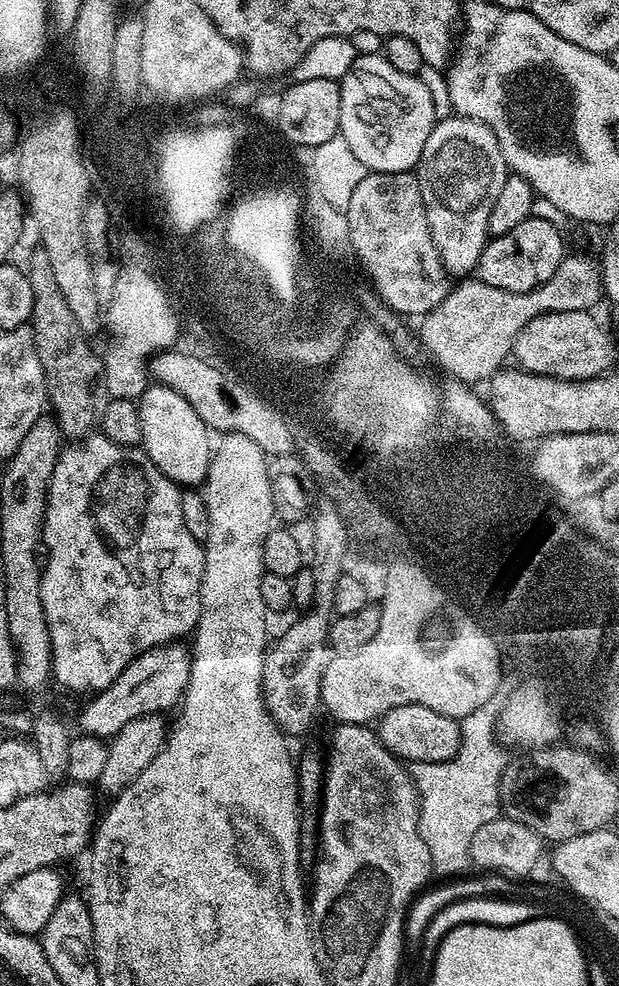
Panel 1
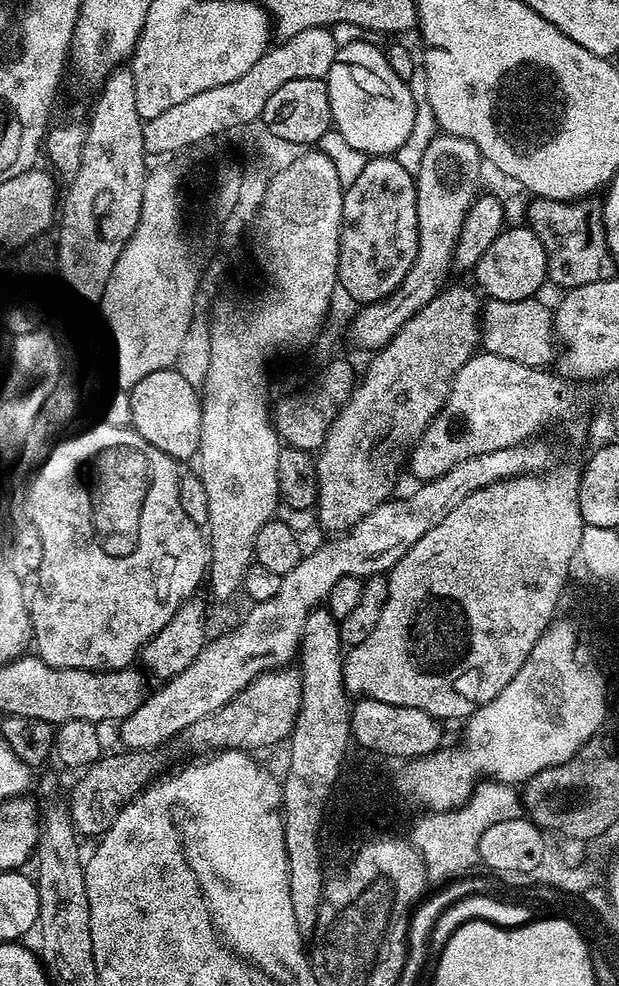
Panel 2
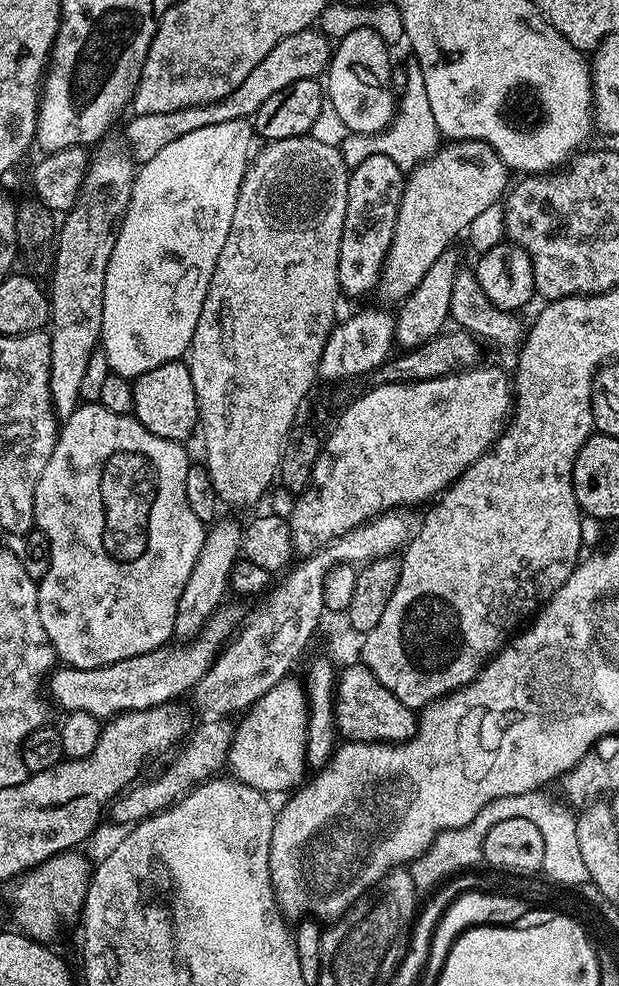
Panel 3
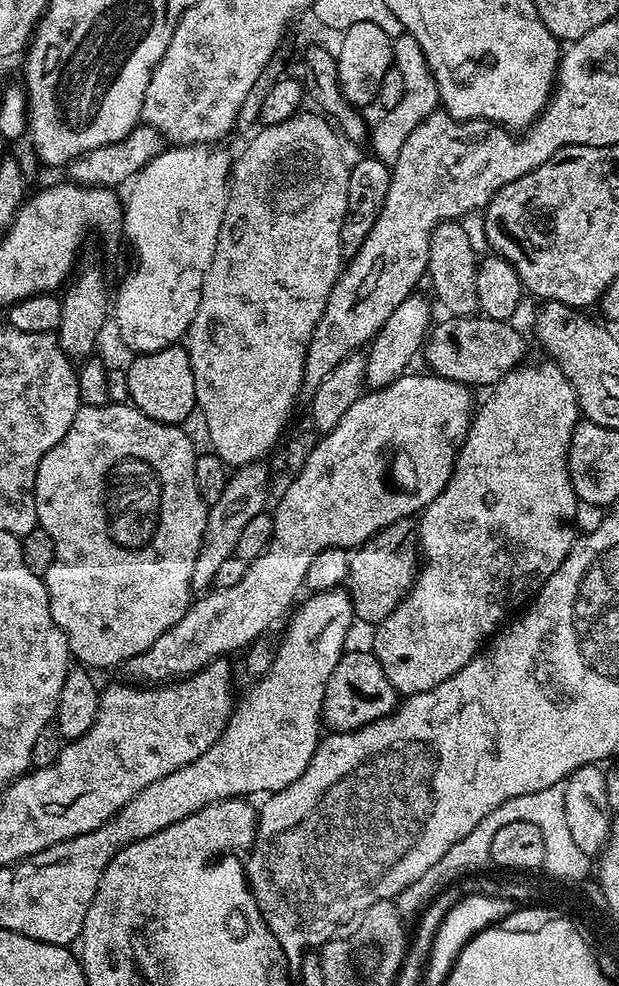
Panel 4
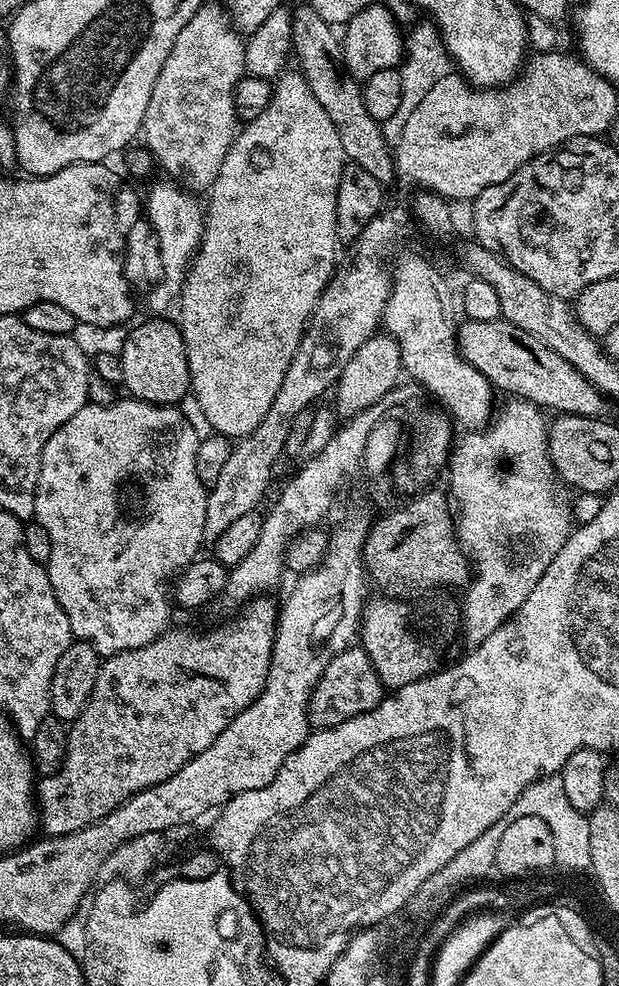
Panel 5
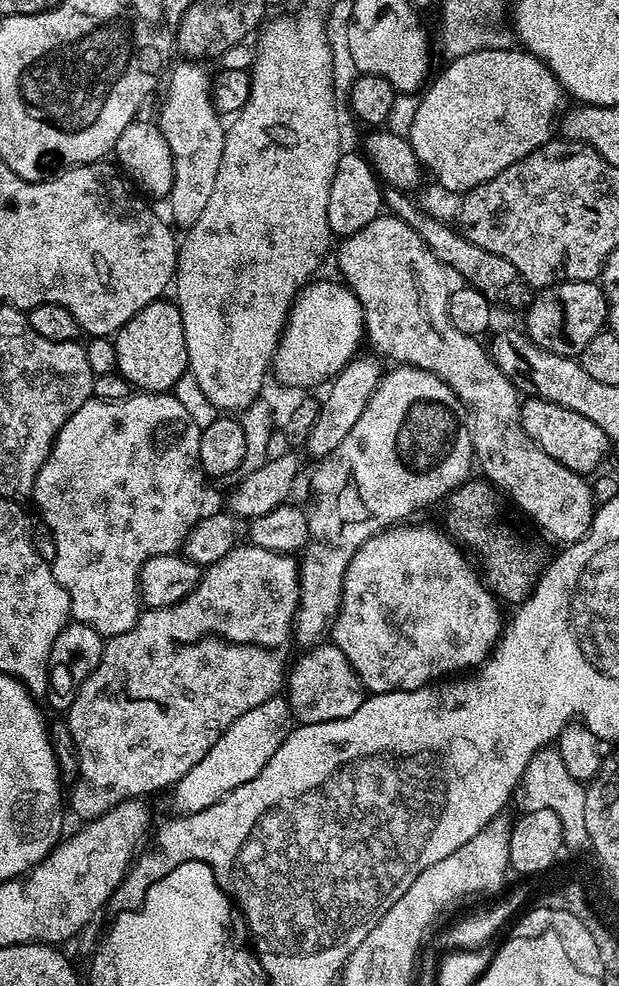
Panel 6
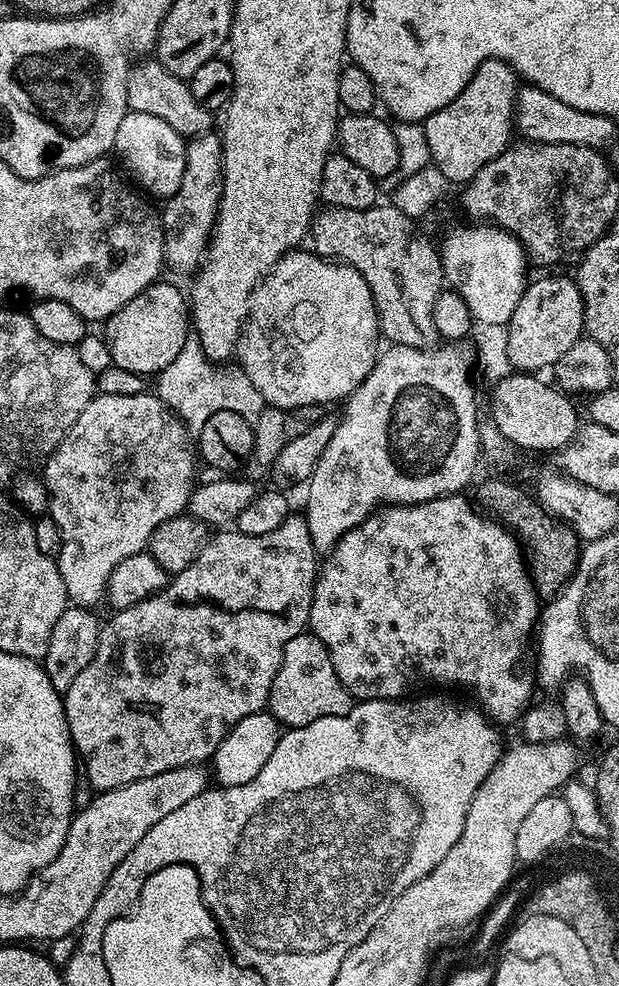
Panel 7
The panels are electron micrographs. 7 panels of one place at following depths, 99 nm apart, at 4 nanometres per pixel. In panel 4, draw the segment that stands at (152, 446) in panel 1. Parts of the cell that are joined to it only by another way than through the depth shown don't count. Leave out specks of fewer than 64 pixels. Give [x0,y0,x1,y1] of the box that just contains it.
[126,343,197,425]

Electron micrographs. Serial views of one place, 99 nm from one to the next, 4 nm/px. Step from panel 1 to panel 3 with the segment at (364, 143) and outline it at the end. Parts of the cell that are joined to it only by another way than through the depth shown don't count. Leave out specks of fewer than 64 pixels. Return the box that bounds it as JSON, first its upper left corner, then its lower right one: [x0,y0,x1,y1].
[326,28,398,135]

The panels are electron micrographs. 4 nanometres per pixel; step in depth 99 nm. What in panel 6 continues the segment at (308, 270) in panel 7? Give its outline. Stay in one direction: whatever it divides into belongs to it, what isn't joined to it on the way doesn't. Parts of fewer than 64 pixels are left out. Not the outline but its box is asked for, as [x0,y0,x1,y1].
[271,279,366,388]

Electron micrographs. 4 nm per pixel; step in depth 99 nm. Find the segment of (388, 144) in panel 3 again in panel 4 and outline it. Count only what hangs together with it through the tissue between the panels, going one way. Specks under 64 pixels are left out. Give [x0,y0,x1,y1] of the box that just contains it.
[368,33,440,165]

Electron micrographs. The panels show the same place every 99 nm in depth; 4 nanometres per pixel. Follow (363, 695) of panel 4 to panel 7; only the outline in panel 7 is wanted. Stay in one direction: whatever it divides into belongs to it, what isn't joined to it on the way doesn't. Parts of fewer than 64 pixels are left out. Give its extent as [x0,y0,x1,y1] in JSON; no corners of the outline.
[267,630,354,729]

